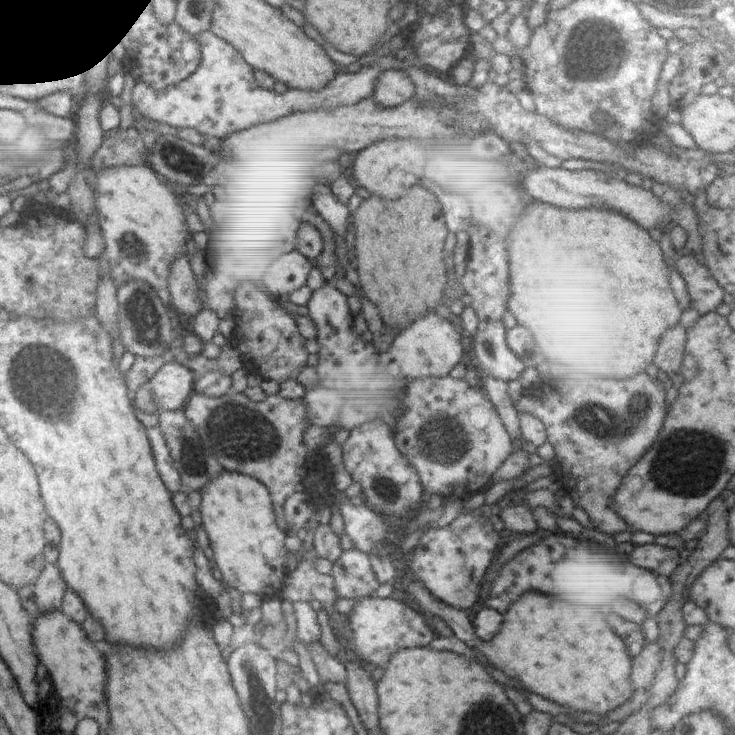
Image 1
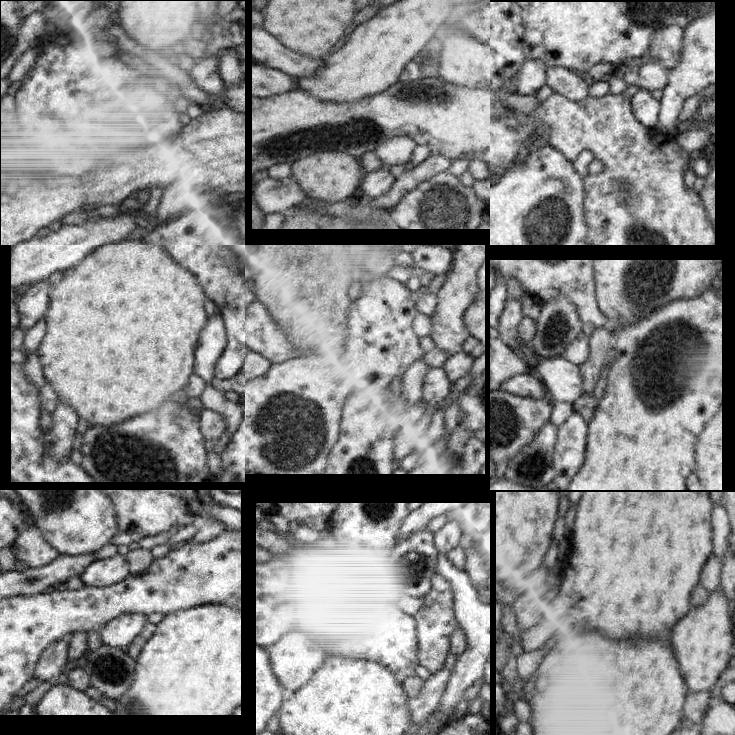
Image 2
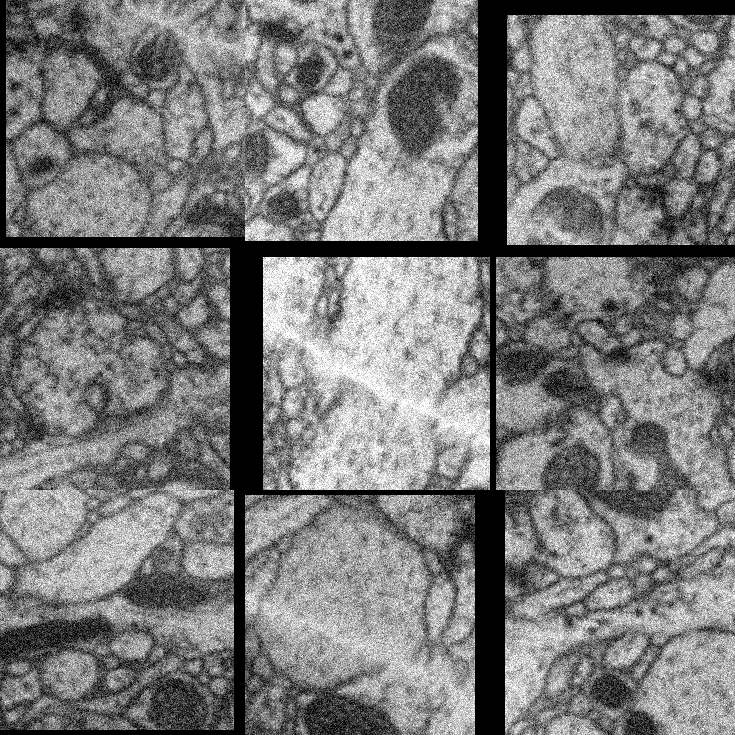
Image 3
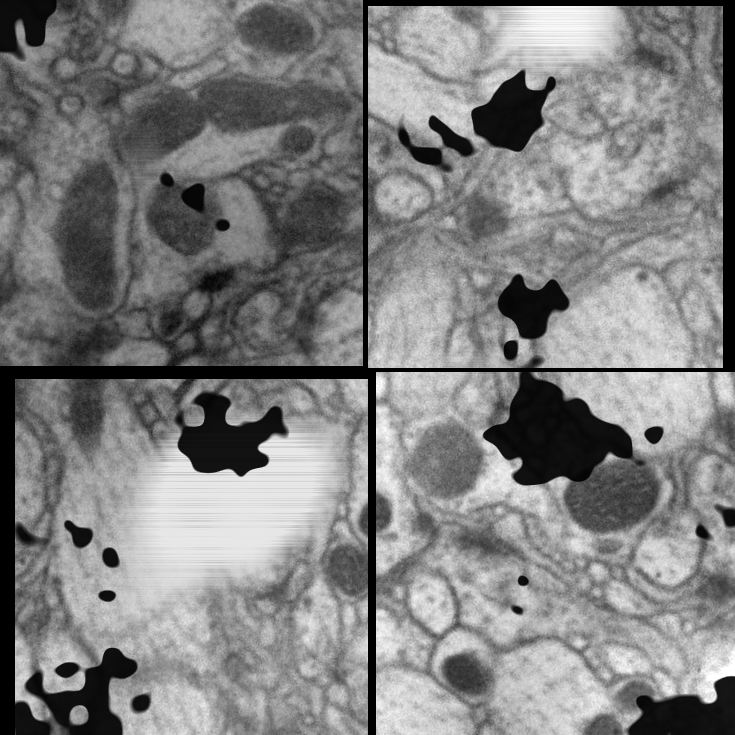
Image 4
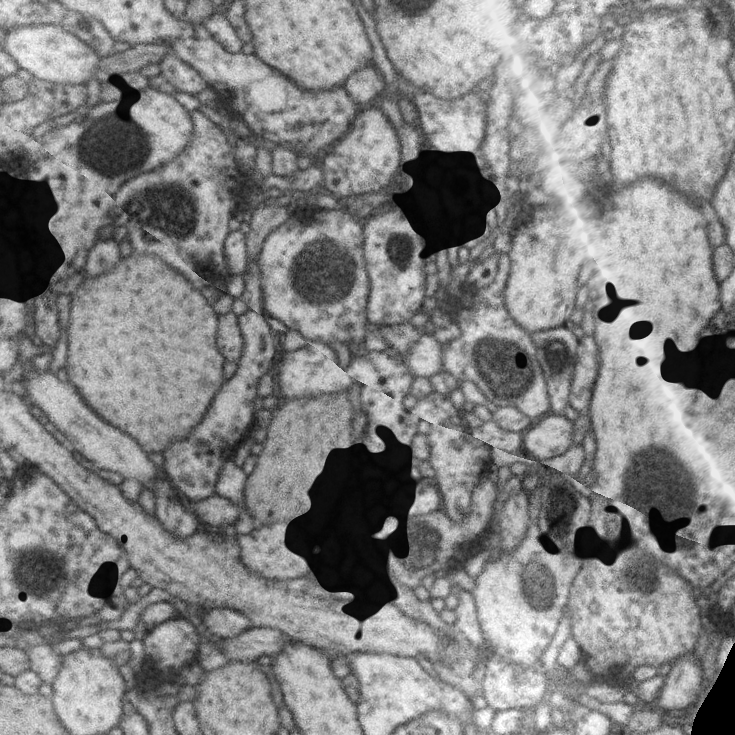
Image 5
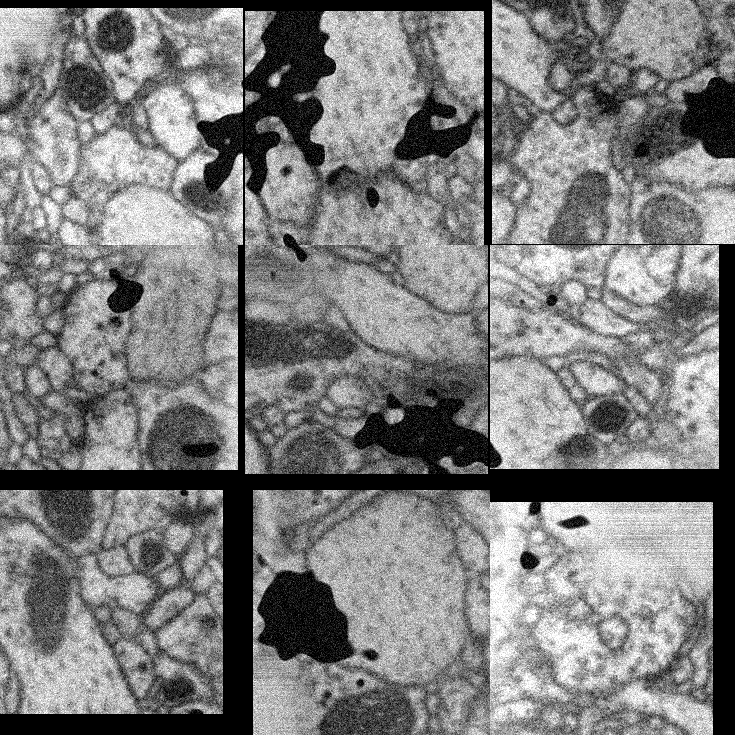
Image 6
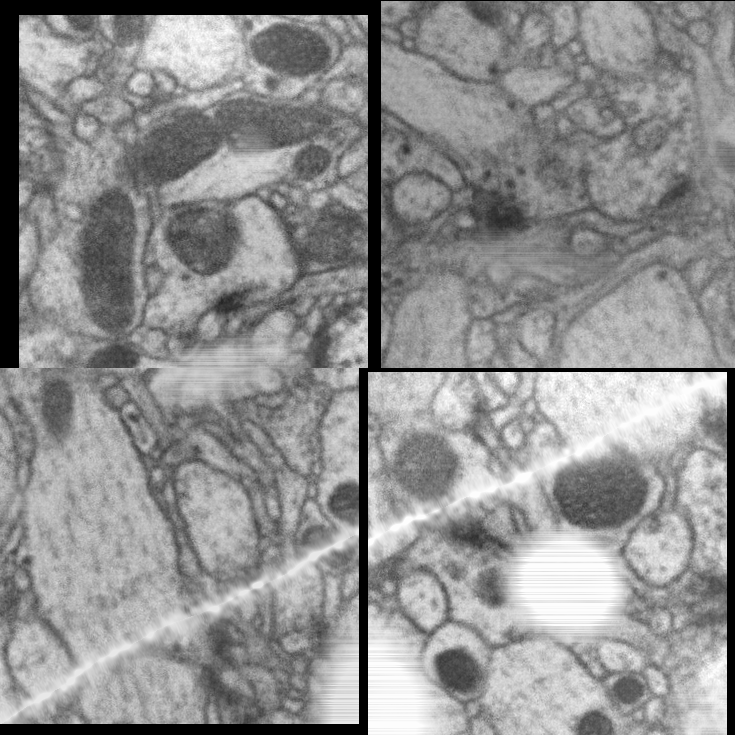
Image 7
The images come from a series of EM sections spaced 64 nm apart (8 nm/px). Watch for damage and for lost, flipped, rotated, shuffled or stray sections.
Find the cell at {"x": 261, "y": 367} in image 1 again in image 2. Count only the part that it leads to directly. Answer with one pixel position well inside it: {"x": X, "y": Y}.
{"x": 447, "y": 332}

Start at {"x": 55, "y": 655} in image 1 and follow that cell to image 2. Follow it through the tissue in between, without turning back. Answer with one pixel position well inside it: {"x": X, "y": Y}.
{"x": 701, "y": 642}

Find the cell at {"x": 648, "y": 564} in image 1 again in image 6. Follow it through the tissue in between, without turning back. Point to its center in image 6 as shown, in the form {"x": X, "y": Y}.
{"x": 594, "y": 314}

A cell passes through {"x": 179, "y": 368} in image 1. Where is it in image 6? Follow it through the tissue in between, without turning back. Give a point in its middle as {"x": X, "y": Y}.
{"x": 136, "y": 592}

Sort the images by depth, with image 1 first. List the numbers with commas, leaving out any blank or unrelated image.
1, 5, 2, 3, 6, 4, 7

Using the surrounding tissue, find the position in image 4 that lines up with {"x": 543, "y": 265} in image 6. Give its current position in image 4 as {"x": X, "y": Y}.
{"x": 567, "y": 546}

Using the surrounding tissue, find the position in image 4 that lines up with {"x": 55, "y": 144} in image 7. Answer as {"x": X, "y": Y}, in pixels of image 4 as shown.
{"x": 38, "y": 124}

